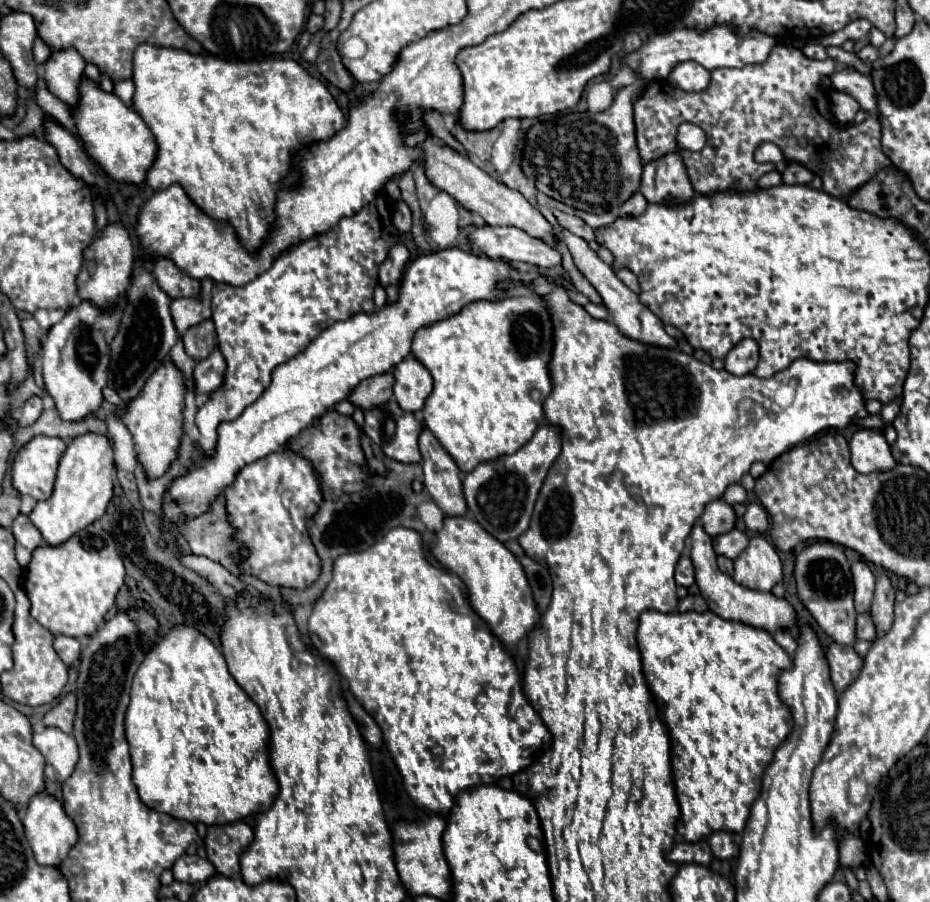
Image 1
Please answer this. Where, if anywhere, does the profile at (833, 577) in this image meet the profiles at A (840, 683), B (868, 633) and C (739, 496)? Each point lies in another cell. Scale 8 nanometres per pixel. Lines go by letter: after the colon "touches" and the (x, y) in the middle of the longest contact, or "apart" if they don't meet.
A: touches (843, 644)
B: touches (855, 627)
C: apart

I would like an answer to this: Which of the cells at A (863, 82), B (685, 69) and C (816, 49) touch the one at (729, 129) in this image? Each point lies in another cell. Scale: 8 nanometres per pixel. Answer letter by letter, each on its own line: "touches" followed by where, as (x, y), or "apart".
A: touches (874, 115)
B: touches (691, 91)
C: touches (811, 58)

